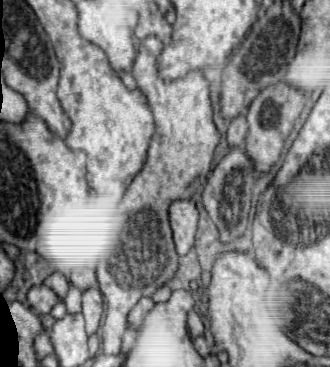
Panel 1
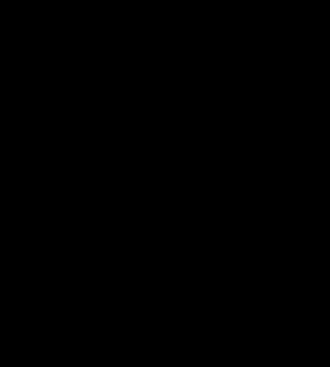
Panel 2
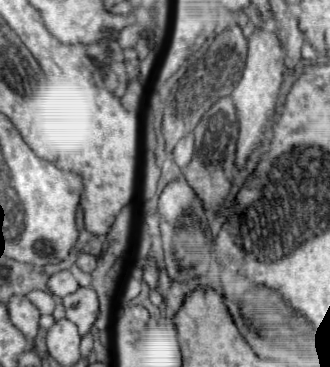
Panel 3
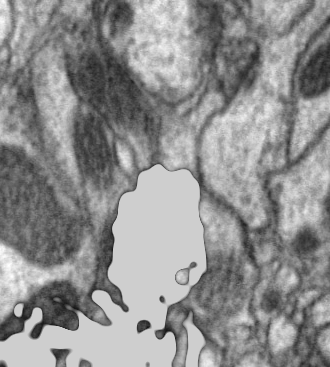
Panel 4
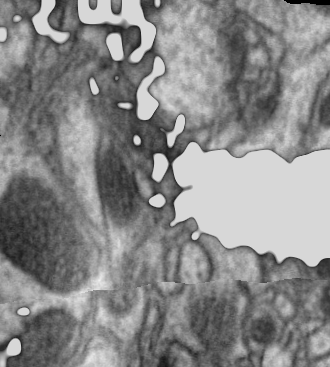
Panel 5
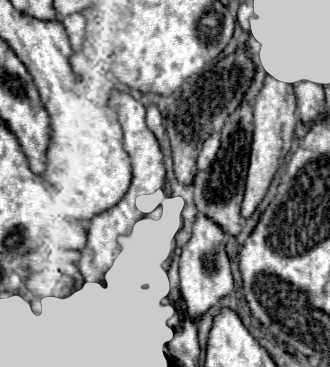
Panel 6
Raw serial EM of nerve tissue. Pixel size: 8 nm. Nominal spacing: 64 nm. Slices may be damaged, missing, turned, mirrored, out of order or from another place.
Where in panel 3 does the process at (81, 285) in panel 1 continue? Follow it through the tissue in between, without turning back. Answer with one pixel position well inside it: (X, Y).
(63, 284)

